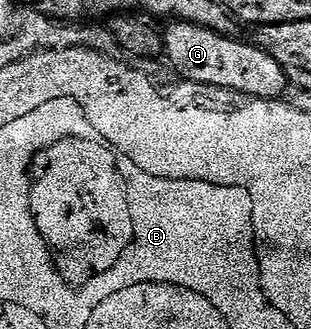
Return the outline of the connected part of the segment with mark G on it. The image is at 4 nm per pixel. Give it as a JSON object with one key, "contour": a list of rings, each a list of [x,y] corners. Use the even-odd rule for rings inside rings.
{"contour":[[[172,21],[163,28],[164,55],[181,80],[221,87],[259,99],[284,99],[290,86],[286,73],[270,53],[251,42],[239,43],[236,37],[219,35],[202,25]]]}

